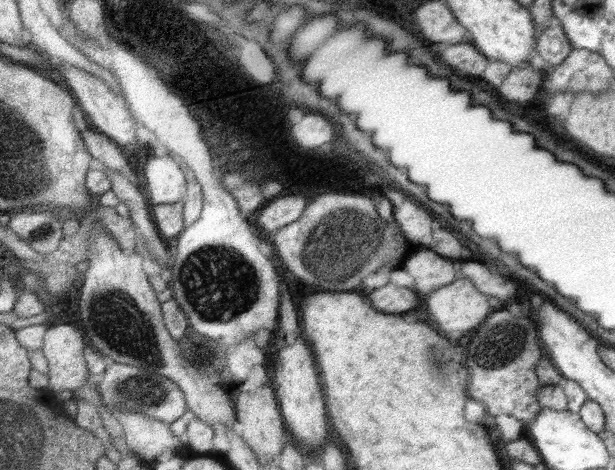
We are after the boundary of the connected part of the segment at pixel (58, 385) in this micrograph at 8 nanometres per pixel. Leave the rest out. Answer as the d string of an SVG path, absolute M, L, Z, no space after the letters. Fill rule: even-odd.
M51 325L43 337L43 355L49 365L49 385L47 391L77 391L83 387L91 373L87 371L83 349L87 341L81 337L79 329L71 325Z

